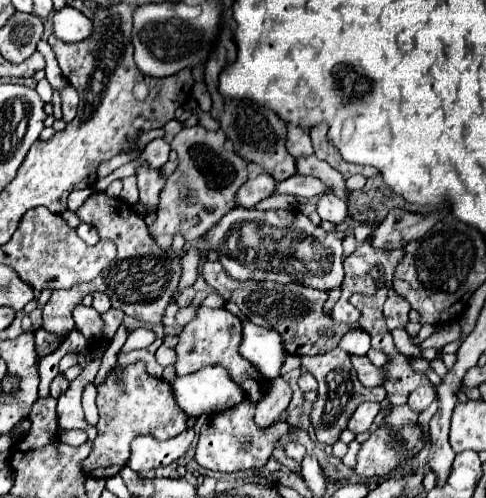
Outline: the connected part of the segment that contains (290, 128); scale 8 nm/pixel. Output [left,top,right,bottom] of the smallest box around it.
[286,123,314,157]

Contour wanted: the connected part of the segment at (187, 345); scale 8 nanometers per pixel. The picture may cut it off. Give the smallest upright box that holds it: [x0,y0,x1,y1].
[176,307,268,403]

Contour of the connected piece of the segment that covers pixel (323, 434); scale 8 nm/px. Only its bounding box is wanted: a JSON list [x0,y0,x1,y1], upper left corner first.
[302,349,386,445]

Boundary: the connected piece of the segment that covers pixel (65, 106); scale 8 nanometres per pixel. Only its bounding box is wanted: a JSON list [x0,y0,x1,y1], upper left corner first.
[62,85,78,123]

